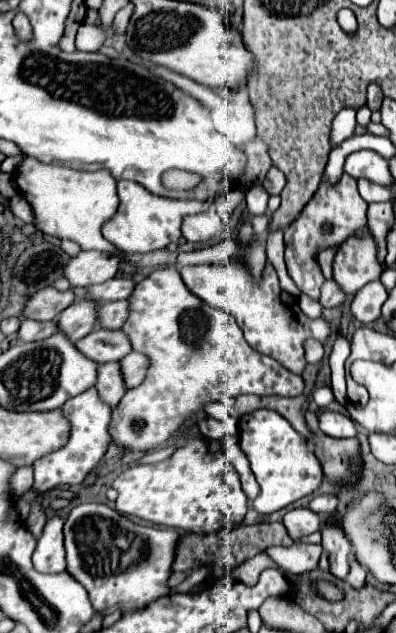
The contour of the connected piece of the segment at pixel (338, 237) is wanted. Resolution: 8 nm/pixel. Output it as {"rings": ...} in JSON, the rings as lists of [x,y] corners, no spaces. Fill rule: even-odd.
{"rings":[[[343,173],[341,179],[335,185],[329,185],[327,181],[323,181],[317,189],[317,193],[311,197],[311,201],[307,203],[307,207],[303,207],[303,211],[299,213],[299,219],[295,219],[295,223],[291,223],[291,227],[287,227],[285,231],[285,263],[287,263],[287,271],[289,277],[295,281],[295,285],[301,289],[301,293],[309,295],[311,299],[319,299],[319,291],[321,285],[325,283],[325,277],[321,273],[319,267],[319,253],[327,247],[339,247],[349,235],[353,235],[357,231],[357,227],[363,227],[367,221],[367,203],[361,199],[359,191],[357,191],[357,181]],[[323,223],[331,223],[333,231],[329,235],[321,233],[321,225]]]}

